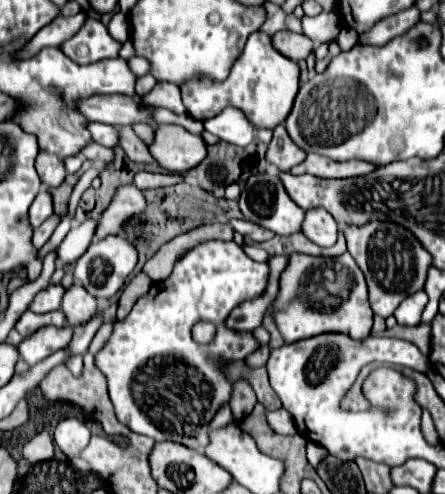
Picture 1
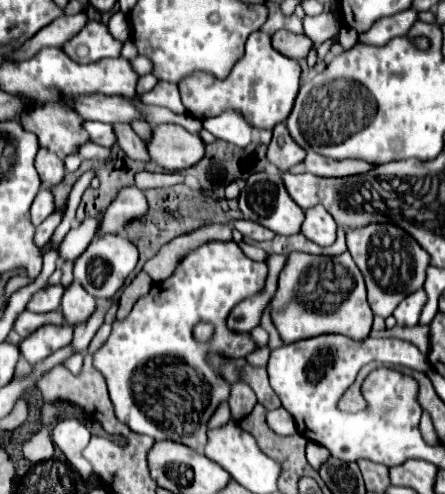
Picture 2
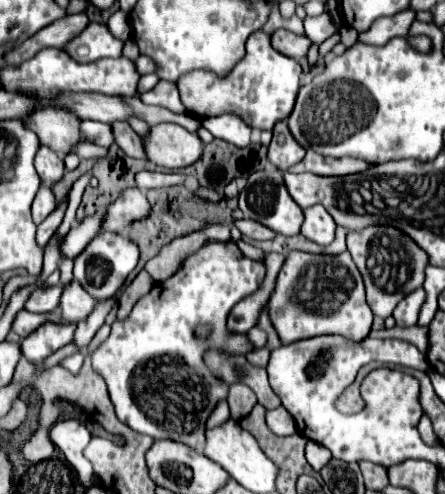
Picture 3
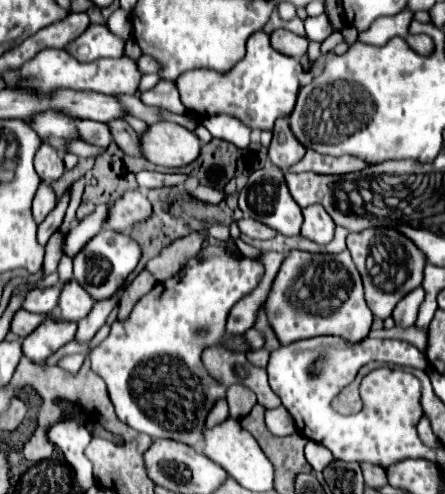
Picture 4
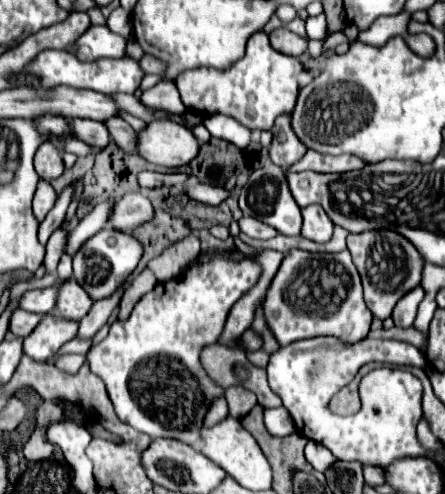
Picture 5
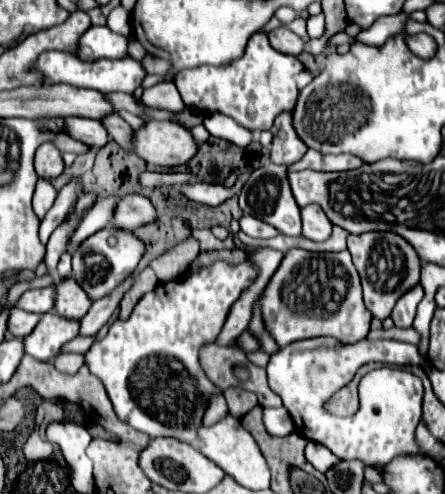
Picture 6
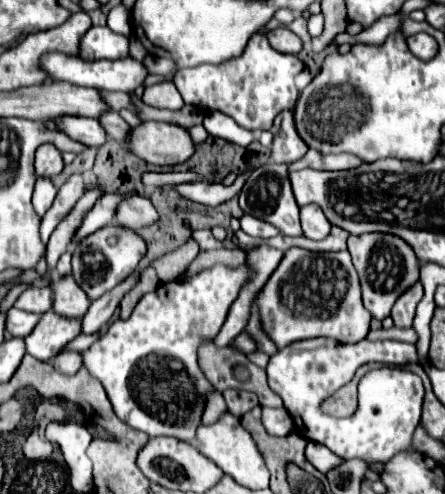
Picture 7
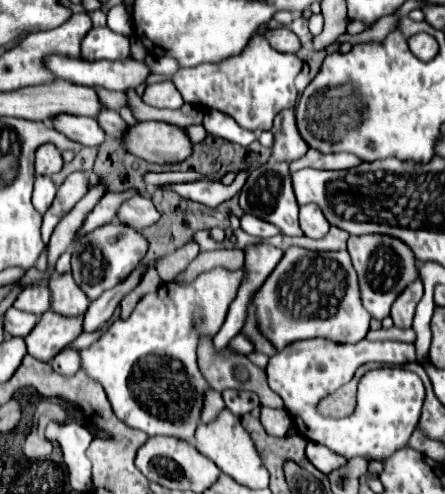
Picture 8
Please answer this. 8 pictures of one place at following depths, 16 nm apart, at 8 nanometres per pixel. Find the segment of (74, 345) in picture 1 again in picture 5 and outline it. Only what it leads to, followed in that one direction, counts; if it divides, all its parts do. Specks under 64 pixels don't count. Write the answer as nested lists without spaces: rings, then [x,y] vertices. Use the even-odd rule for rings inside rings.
[[[124,282],[124,284],[118,288],[118,292],[112,294],[110,298],[104,298],[104,300],[94,302],[92,312],[88,312],[88,316],[84,316],[84,320],[78,322],[80,328],[78,328],[78,334],[76,334],[76,336],[78,336],[80,340],[90,340],[90,338],[94,338],[94,334],[106,324],[110,312],[118,306],[120,296],[122,296],[122,292],[128,288],[128,284],[130,284],[130,282]]]

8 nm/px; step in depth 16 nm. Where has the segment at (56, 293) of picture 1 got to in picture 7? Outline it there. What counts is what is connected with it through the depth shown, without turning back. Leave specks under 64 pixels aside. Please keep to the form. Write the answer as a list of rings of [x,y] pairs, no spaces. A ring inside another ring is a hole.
[[[28,288],[26,292],[22,292],[22,296],[16,300],[14,306],[24,312],[44,314],[52,310],[52,302],[54,302],[52,288]]]

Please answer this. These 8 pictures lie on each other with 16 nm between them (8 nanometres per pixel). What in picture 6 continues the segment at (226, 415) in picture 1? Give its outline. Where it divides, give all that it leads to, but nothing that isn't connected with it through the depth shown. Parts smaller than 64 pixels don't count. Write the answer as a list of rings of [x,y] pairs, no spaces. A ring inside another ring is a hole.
[[[216,396],[204,414],[204,426],[212,426],[212,424],[220,422],[226,414],[228,414],[228,406],[226,406],[224,396]]]

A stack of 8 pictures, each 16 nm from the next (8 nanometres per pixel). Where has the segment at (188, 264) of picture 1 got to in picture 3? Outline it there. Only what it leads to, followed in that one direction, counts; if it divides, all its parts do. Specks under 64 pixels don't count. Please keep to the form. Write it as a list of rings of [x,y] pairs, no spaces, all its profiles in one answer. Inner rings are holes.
[[[206,242],[178,266],[174,276],[158,282],[148,296],[142,296],[126,320],[116,320],[112,324],[110,336],[92,354],[92,366],[104,376],[120,422],[140,434],[152,436],[154,440],[174,440],[196,450],[206,444],[206,422],[218,402],[228,398],[230,386],[208,370],[204,354],[208,350],[220,350],[230,356],[246,356],[254,350],[254,344],[246,334],[228,332],[226,318],[242,298],[252,296],[262,286],[264,274],[266,266],[246,258],[236,242]],[[198,324],[212,326],[212,336],[208,340],[198,340],[194,336],[194,328]]]

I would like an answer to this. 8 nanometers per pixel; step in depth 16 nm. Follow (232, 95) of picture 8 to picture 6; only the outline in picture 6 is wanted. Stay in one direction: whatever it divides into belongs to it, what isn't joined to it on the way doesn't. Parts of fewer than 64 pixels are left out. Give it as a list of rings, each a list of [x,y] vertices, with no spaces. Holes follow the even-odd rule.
[[[256,32],[248,40],[244,56],[234,60],[230,66],[199,66],[192,70],[182,70],[174,78],[174,84],[184,104],[194,110],[200,110],[204,114],[220,112],[232,116],[236,122],[250,130],[270,130],[274,118],[280,112],[294,110],[298,98],[296,76],[302,70],[304,66],[296,56],[276,52],[270,46],[268,36],[264,32]]]

